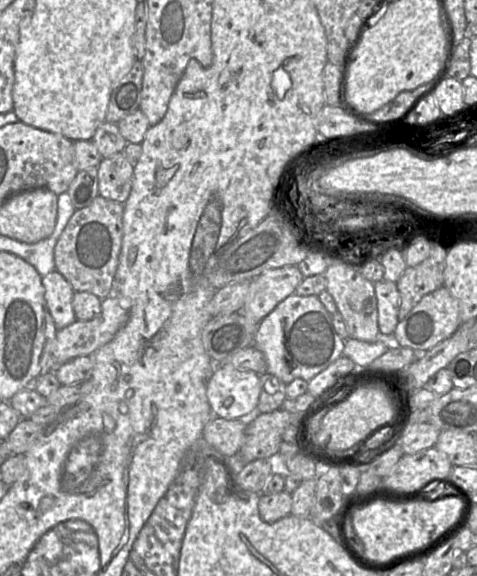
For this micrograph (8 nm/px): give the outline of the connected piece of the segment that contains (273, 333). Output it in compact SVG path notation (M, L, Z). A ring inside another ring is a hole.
M294 293L279 303L259 323L253 345L264 354L267 362L267 373L289 384L297 378L309 382L317 374L325 370L343 355L345 340L337 334L332 315L327 311L318 296L299 296Z

